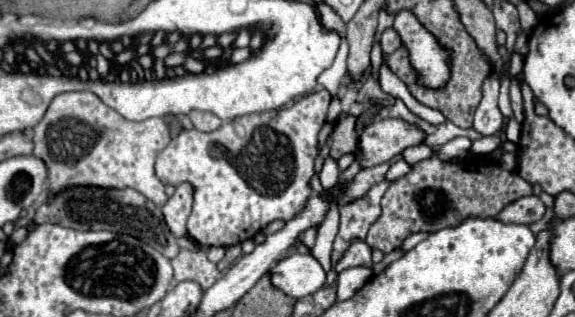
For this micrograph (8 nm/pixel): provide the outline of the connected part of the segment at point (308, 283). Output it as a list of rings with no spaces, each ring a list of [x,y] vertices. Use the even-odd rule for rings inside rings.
[[[292,254],[278,260],[272,270],[272,284],[292,298],[318,292],[326,282],[326,272],[312,254]]]

